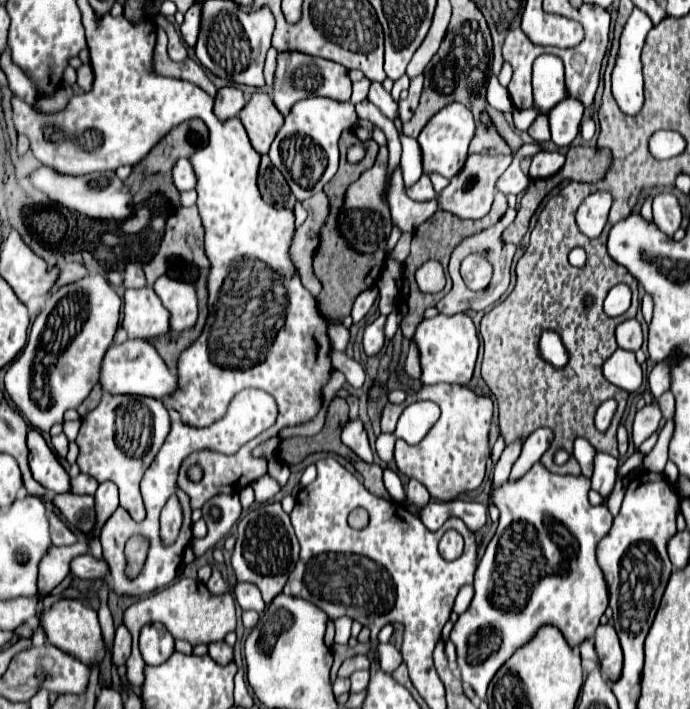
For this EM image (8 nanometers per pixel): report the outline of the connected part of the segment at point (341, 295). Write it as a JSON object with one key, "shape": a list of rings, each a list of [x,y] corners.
{"shape":[[[327,216],[327,222],[325,226],[321,228],[321,234],[319,234],[319,248],[313,256],[313,268],[315,268],[315,274],[323,286],[321,294],[317,296],[317,306],[319,310],[329,316],[329,318],[341,318],[341,316],[349,316],[351,314],[351,306],[353,306],[353,300],[367,288],[375,286],[379,276],[381,276],[381,266],[383,266],[383,260],[385,260],[385,252],[379,250],[375,254],[357,254],[353,252],[347,242],[339,236],[339,230],[335,226],[335,216]]]}

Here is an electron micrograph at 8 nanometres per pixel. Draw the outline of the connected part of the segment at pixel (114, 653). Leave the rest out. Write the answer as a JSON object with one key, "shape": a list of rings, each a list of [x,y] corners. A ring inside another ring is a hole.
{"shape":[[[121,624],[115,632],[115,640],[113,640],[113,650],[111,650],[111,664],[115,664],[117,668],[125,666],[125,660],[129,658],[131,652],[131,634],[129,630]]]}

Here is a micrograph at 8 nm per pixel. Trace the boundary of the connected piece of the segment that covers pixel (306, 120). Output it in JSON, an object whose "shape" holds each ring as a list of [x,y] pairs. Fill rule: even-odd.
{"shape":[[[309,98],[293,104],[289,116],[281,130],[277,132],[271,148],[269,158],[273,166],[285,176],[291,192],[297,200],[305,200],[323,190],[323,186],[335,176],[339,164],[339,136],[343,130],[353,128],[357,122],[355,106],[351,102],[335,102],[329,98]]]}

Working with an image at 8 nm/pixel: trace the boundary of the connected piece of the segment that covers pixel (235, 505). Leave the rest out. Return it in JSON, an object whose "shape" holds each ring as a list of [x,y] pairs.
{"shape":[[[221,494],[221,496],[213,496],[209,498],[203,508],[203,520],[207,522],[209,534],[203,540],[193,542],[193,554],[201,556],[205,554],[209,548],[213,548],[223,536],[229,534],[229,530],[233,528],[233,524],[239,520],[241,516],[241,504],[239,504],[239,496],[237,494]]]}

